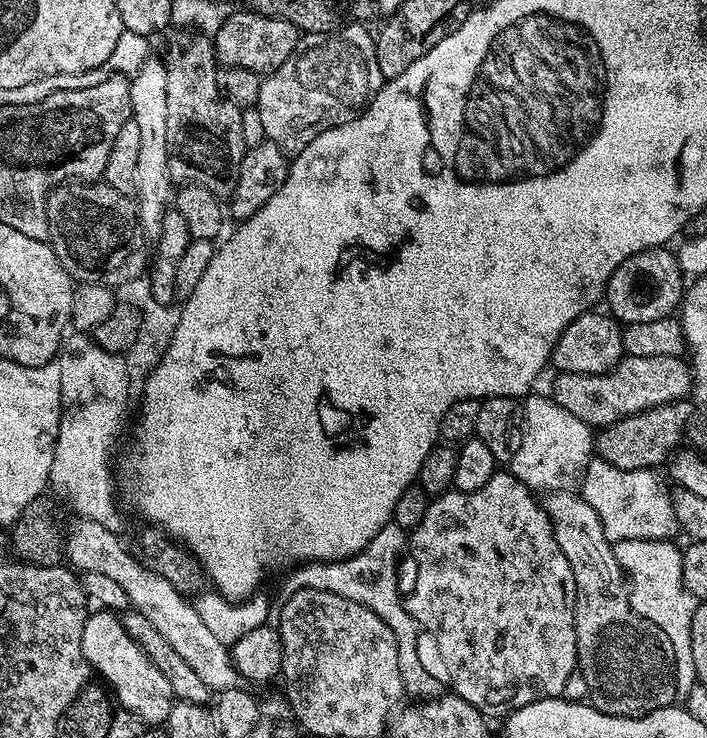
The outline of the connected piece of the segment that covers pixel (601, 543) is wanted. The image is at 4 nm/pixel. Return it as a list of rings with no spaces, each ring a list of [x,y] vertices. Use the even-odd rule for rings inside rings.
[[[575,491],[547,493],[543,497],[542,503],[544,513],[548,515],[552,523],[554,538],[558,542],[562,554],[566,554],[566,562],[570,562],[570,570],[574,574],[574,586],[576,587],[576,609],[574,610],[574,622],[576,623],[576,659],[582,678],[586,678],[588,700],[592,707],[611,716],[645,716],[659,708],[673,707],[675,700],[672,699],[676,696],[676,664],[672,661],[674,642],[669,636],[662,634],[662,630],[658,630],[658,626],[654,626],[641,613],[635,612],[630,606],[628,589],[626,587],[626,573],[620,567],[620,563],[614,558],[614,550],[612,549],[613,541],[606,538],[606,534],[602,530],[602,522],[598,518],[598,514],[594,514],[594,506],[587,504],[584,501],[583,495],[577,494]]]

